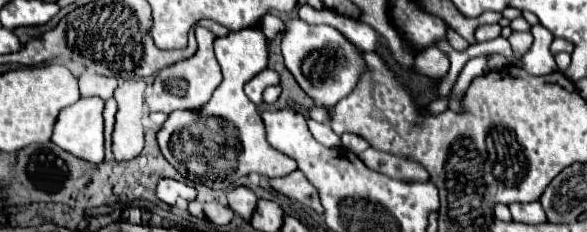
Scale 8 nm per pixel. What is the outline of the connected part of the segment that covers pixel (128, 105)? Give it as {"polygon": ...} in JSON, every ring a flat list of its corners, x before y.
{"polygon":[[124,81,116,87,114,97,118,101,116,125,112,133,112,151,116,161,134,159,140,155,144,147,144,131,142,131,142,109,144,109,144,89,146,83,140,81]]}

